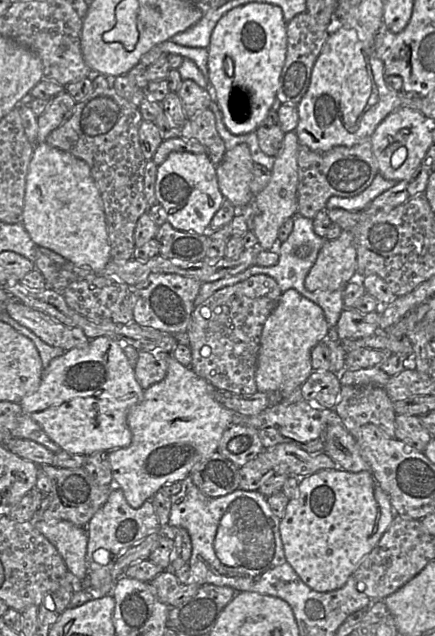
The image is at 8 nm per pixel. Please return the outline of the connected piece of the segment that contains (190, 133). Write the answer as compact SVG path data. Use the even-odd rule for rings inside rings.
M207 108L186 119L182 126L181 137L196 139L206 147L206 154L217 166L226 152L224 141L216 129L216 119L213 111Z

